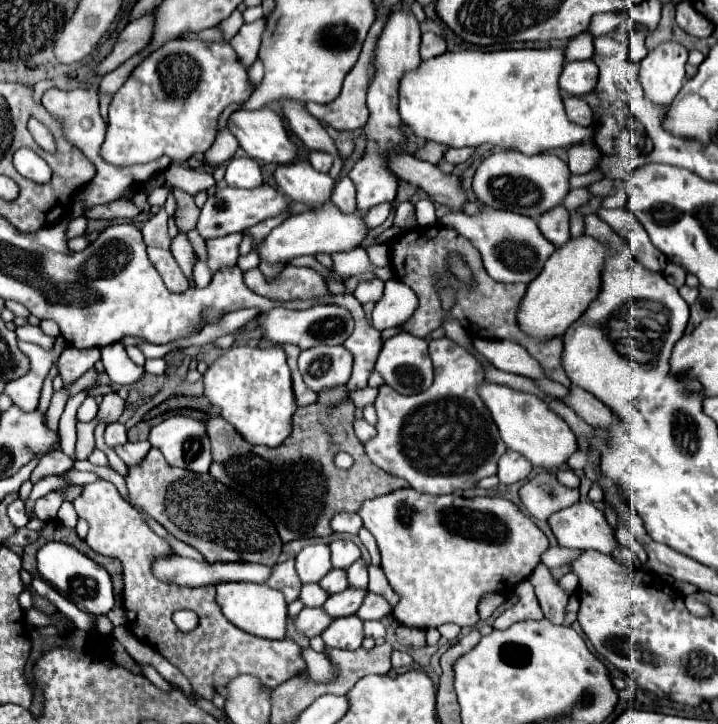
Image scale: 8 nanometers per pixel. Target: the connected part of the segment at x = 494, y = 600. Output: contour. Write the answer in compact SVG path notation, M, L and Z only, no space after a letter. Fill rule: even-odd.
M491 593L483 596L483 600L479 602L479 616L481 616L481 620L487 620L493 614L493 610L499 604L503 603L503 600L505 600L505 596L499 593Z

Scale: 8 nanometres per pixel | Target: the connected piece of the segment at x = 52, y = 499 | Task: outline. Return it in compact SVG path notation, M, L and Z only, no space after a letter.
M49 492L47 496L35 502L35 516L41 520L53 520L57 516L59 506L63 504L63 496L57 492Z

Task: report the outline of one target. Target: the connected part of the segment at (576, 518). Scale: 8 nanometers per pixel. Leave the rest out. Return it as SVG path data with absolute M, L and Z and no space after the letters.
M577 502L569 508L557 510L547 522L557 542L565 548L611 554L617 546L615 532L607 524L603 512L599 512L591 502Z

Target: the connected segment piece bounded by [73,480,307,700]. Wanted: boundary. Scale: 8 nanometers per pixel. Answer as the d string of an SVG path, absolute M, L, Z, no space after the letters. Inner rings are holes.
M97 480L93 484L87 484L83 488L83 494L79 498L73 500L73 506L77 510L77 514L81 518L85 518L89 522L89 534L85 538L85 542L99 554L107 554L111 558L121 560L123 564L123 580L125 580L125 590L123 590L123 608L127 614L127 630L141 642L149 644L151 648L155 648L161 656L165 656L173 666L177 666L191 682L193 690L203 696L205 700L211 700L213 692L217 690L217 686L225 686L225 682L229 682L229 678L233 680L239 674L253 674L257 676L267 688L277 688L279 684L287 682L289 678L301 674L307 664L305 658L301 654L301 646L297 642L293 642L291 638L283 638L283 640L265 640L265 638L255 638L243 630L237 630L219 610L219 604L215 600L215 588L213 586L201 586L201 588L185 588L185 586L175 586L175 584L165 584L157 578L153 578L151 574L151 562L155 556L159 554L171 554L173 550L169 548L169 544L159 538L139 516L139 512L135 508L131 508L117 492L117 488L111 482L105 480ZM175 610L193 610L199 616L199 626L197 630L191 632L181 632L173 620L171 614Z

